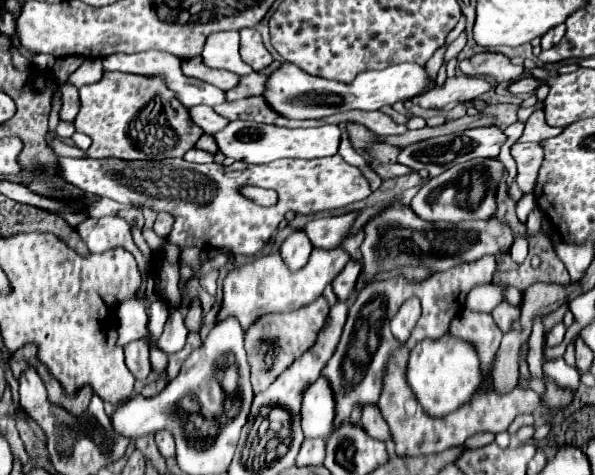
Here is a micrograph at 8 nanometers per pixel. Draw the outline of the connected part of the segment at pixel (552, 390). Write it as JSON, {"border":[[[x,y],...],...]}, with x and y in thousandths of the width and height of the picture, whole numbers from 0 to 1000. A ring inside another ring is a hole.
{"border":[[[914,796],[914,804],[918,804],[918,829],[911,834],[911,846],[914,846],[918,855],[924,855],[924,859],[951,855],[951,851],[961,842],[965,829],[961,829],[958,821],[945,821],[945,817],[931,813],[928,804],[921,804],[918,796]]]}

